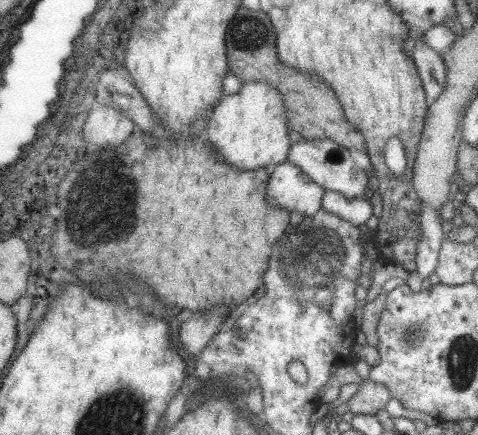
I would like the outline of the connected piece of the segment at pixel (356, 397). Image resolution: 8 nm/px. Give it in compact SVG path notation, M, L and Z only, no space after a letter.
M362 379L353 396L346 400L347 408L349 408L348 415L373 415L377 410L385 409L390 398L389 391L382 384L369 379Z

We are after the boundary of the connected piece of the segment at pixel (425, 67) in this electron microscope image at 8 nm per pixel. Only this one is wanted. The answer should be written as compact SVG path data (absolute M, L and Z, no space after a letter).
M420 34L412 51L412 61L421 79L425 102L430 105L445 88L445 67L439 53L423 44Z

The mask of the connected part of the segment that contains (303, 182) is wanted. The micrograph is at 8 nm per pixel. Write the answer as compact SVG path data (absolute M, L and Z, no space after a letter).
M283 161L274 165L264 188L269 206L297 212L309 218L321 208L324 188L308 180L294 164Z

